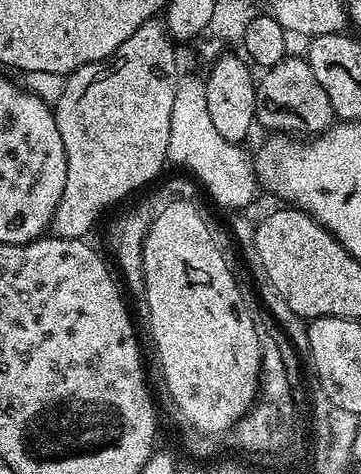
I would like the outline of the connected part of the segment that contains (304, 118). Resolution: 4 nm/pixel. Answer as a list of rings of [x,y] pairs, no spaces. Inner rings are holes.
[[[288,54],[280,62],[276,62],[276,66],[263,71],[254,93],[256,94],[254,114],[256,116],[262,112],[258,124],[266,120],[262,125],[263,129],[267,129],[270,124],[278,124],[274,131],[278,134],[317,134],[325,132],[335,123],[336,117],[332,103],[328,100],[328,94],[320,83],[316,82],[312,67],[301,55],[298,57]]]

